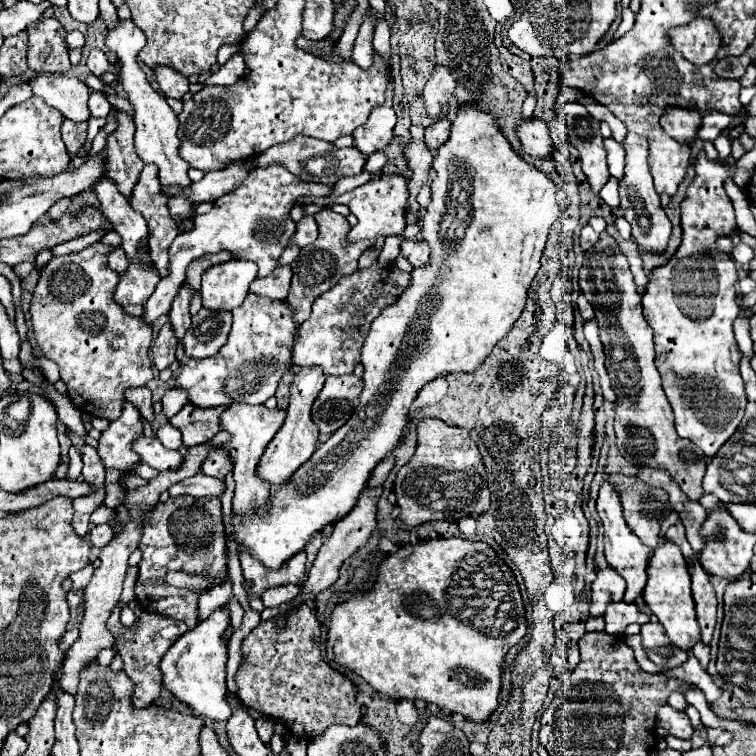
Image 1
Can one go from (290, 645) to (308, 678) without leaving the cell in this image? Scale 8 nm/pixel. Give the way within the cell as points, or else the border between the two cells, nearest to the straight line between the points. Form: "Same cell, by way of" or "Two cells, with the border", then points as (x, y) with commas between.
Same cell, by way of (290, 664)

